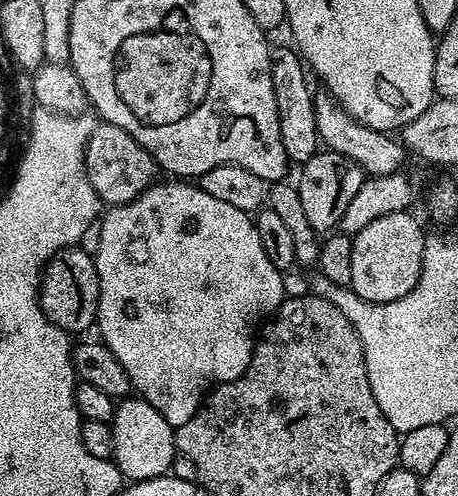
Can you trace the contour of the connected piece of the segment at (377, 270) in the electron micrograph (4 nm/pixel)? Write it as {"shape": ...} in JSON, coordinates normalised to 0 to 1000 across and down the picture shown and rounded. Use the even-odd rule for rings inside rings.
{"shape":[[[893,425],[838,431],[769,478],[769,560],[762,581],[803,609],[865,609],[917,560],[932,470]]]}

